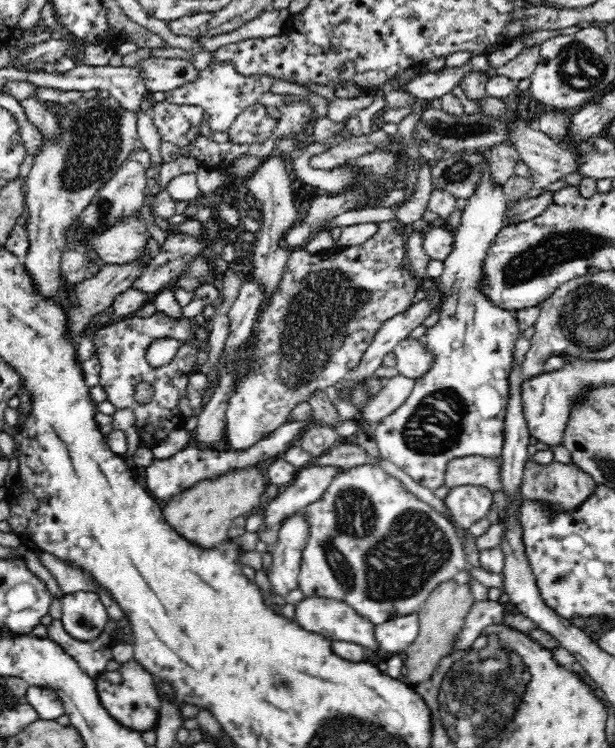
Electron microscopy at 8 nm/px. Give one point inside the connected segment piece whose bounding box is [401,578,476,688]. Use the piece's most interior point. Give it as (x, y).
(442, 616)

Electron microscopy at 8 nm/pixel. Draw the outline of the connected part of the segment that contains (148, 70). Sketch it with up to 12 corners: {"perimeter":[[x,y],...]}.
{"perimeter":[[153,55],[132,69],[151,93],[168,92],[198,72],[186,60]]}

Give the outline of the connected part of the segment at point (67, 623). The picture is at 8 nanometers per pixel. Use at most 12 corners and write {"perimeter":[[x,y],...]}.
{"perimeter":[[92,592],[62,596],[64,629],[90,641],[109,614]]}

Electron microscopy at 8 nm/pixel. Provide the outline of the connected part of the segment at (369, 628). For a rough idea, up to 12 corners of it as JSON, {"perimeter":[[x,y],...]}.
{"perimeter":[[304,596],[304,630],[377,651],[372,624],[344,601]]}

